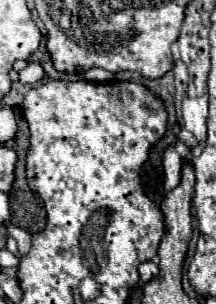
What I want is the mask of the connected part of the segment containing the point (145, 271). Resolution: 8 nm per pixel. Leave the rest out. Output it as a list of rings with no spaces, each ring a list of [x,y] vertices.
[[[144,261],[144,263],[140,263],[138,271],[140,271],[140,279],[146,283],[158,275],[158,265],[156,265],[156,261]]]

